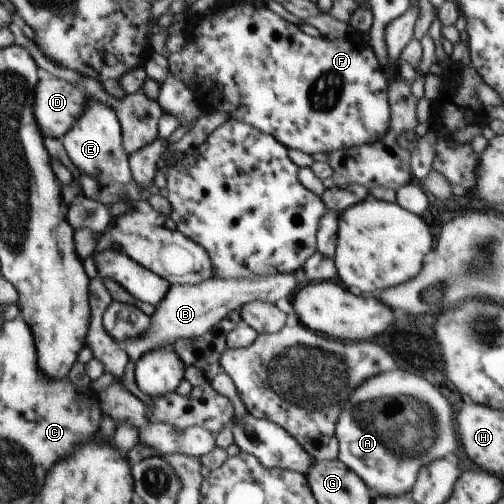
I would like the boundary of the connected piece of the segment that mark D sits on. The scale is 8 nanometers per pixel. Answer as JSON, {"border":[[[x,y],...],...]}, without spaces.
{"border":[[[43,78],[36,86],[33,114],[45,137],[63,137],[84,113],[88,95],[63,79]]]}

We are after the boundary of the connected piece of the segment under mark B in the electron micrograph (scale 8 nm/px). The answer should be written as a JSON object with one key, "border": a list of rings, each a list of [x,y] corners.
{"border":[[[293,274],[269,275],[258,279],[220,279],[213,276],[195,284],[172,285],[165,298],[154,306],[147,332],[141,337],[123,341],[120,346],[127,353],[128,360],[136,361],[147,351],[171,347],[179,339],[201,336],[227,316],[228,312],[238,310],[246,302],[257,299],[275,304],[280,298],[290,298],[294,290]]]}

